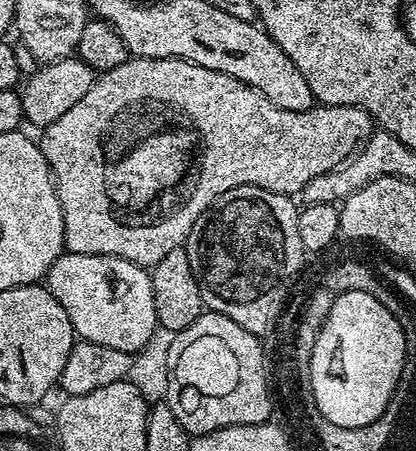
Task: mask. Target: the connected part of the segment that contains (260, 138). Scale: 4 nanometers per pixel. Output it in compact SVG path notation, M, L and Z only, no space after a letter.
M129 56L118 68L103 71L96 83L74 104L68 112L58 116L54 124L43 127L41 138L38 138L40 150L48 161L48 169L52 171L52 182L56 186L56 195L62 208L64 221L64 248L67 253L101 254L102 256L120 257L132 261L138 266L151 268L166 256L166 252L181 249L188 241L190 228L206 212L208 205L218 196L230 192L230 188L239 186L257 186L270 192L278 192L296 196L310 180L323 173L330 172L343 165L365 143L374 130L374 123L363 106L322 106L314 104L302 112L290 112L286 108L278 108L270 104L270 100L261 91L234 76L226 76L222 72L214 72L210 68L202 68L193 62L181 58L134 58Z

